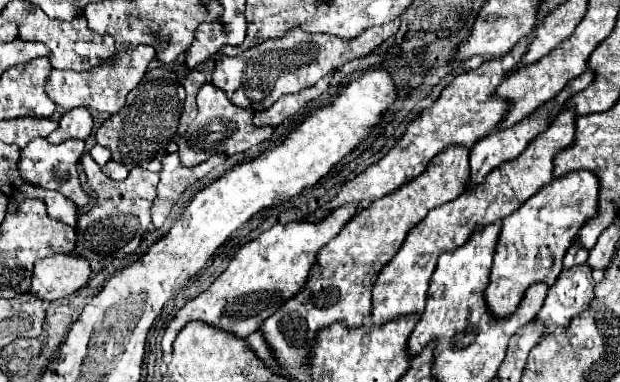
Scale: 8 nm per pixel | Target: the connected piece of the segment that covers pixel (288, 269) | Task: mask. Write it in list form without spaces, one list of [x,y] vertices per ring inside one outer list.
[[[345,204],[331,210],[331,214],[317,224],[305,220],[275,224],[259,238],[247,242],[229,262],[225,272],[209,286],[209,290],[189,300],[171,320],[171,324],[163,334],[163,344],[161,344],[163,358],[169,362],[175,336],[181,332],[185,324],[195,320],[221,328],[229,334],[235,334],[237,338],[245,338],[251,332],[255,332],[267,316],[271,316],[283,302],[287,302],[287,298],[295,296],[297,290],[301,290],[319,248],[339,234],[339,230],[345,226],[347,220],[351,220],[355,210],[357,210],[355,204]]]

